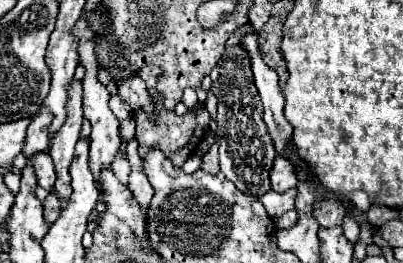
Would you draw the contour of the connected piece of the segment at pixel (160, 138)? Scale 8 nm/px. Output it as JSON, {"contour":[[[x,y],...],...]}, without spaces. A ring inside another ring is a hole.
{"contour":[[[144,66],[140,72],[138,72],[138,76],[144,80],[146,86],[148,86],[148,92],[152,94],[152,98],[154,98],[154,102],[156,102],[156,118],[160,120],[158,124],[152,124],[148,118],[146,118],[146,114],[144,112],[134,112],[134,120],[136,120],[136,138],[138,138],[138,142],[140,142],[140,146],[138,146],[138,156],[140,158],[144,158],[144,154],[150,150],[150,148],[158,148],[158,150],[162,150],[170,160],[172,160],[172,164],[174,166],[182,166],[184,162],[186,162],[186,158],[198,148],[198,144],[204,140],[204,134],[206,134],[206,130],[208,130],[208,124],[210,124],[210,114],[208,114],[208,110],[204,108],[204,104],[198,104],[196,108],[192,108],[192,110],[188,110],[188,114],[186,116],[178,116],[174,114],[174,112],[168,112],[162,106],[162,94],[158,92],[158,78],[162,76],[162,68],[158,68],[158,66]]]}

